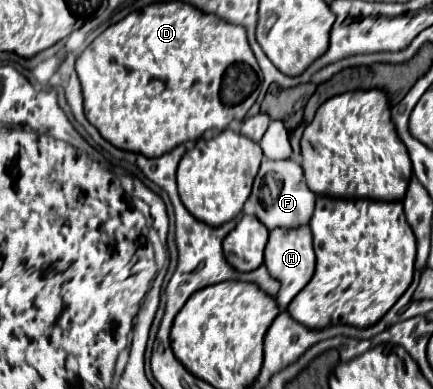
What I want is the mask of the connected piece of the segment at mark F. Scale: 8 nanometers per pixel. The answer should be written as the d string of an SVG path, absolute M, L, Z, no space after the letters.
M288 157L284 161L264 159L262 165L260 165L260 171L254 179L250 201L254 205L254 215L268 229L276 229L276 227L306 225L312 217L316 195L308 189L306 181L304 181L304 175L302 175L302 167L292 157Z

